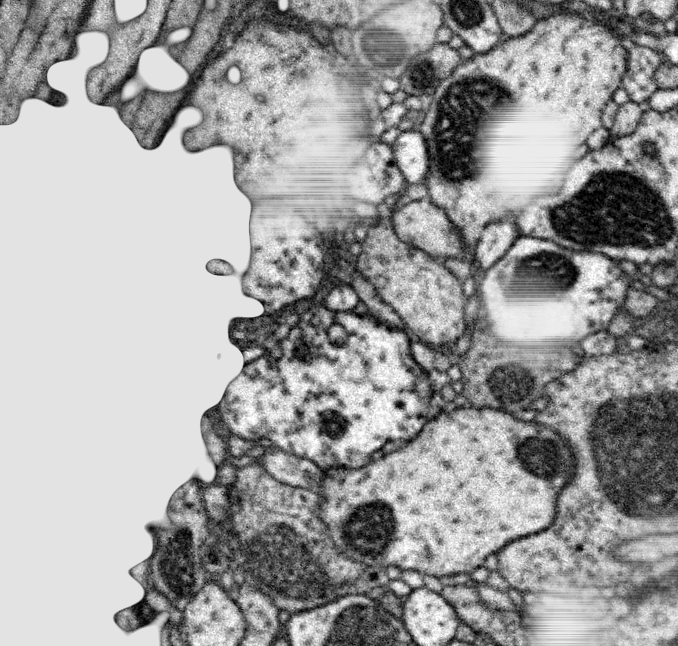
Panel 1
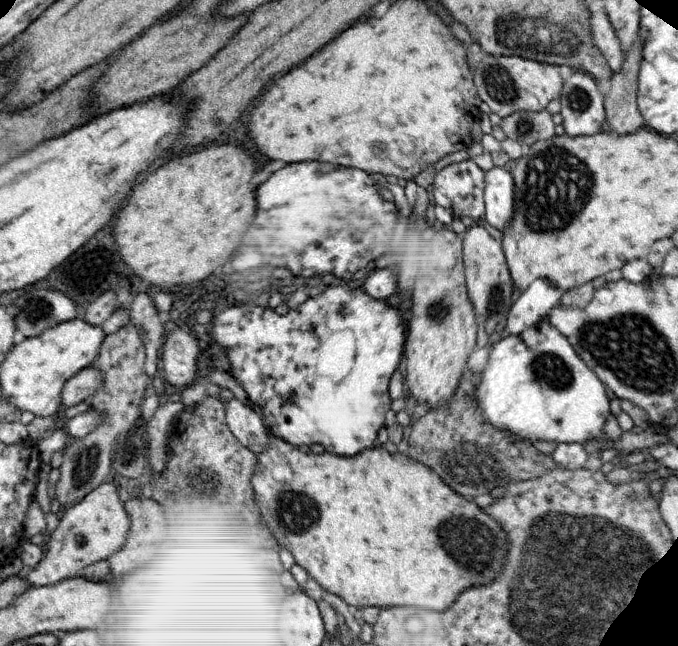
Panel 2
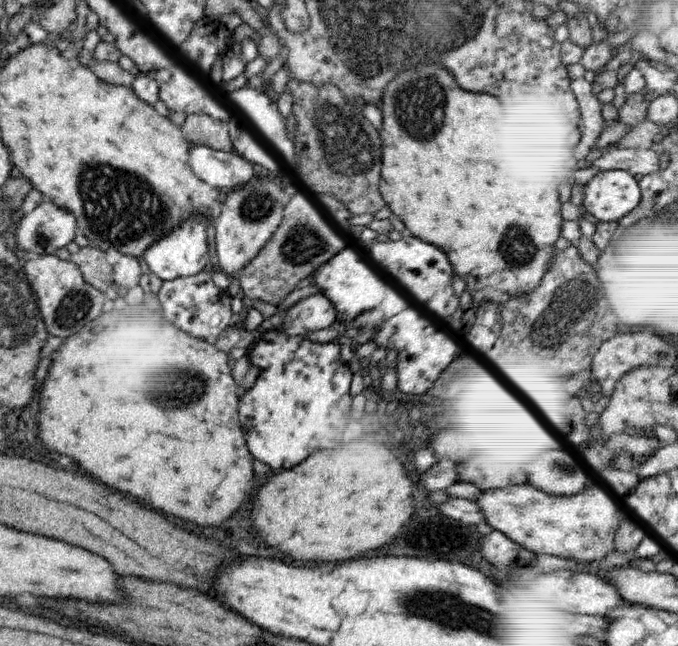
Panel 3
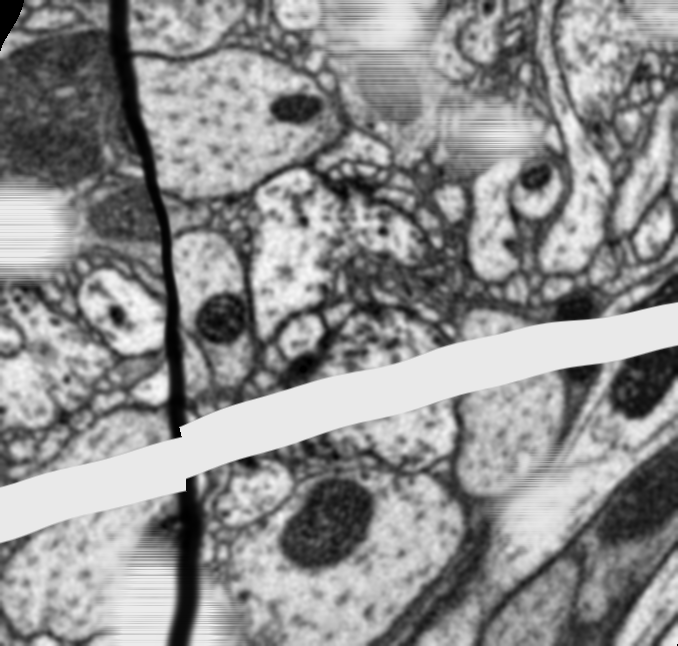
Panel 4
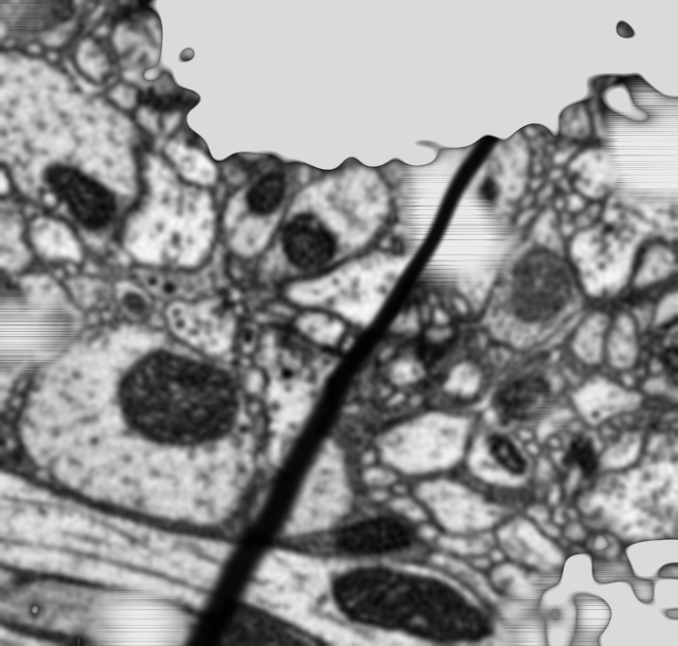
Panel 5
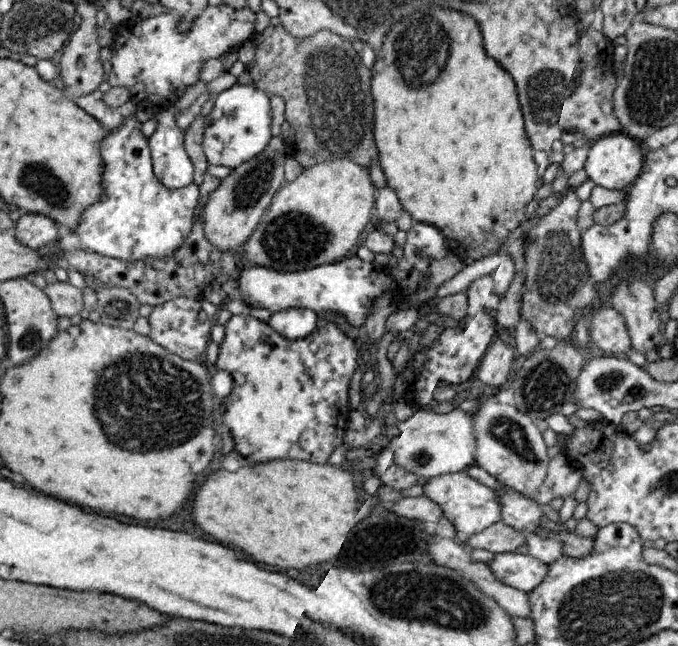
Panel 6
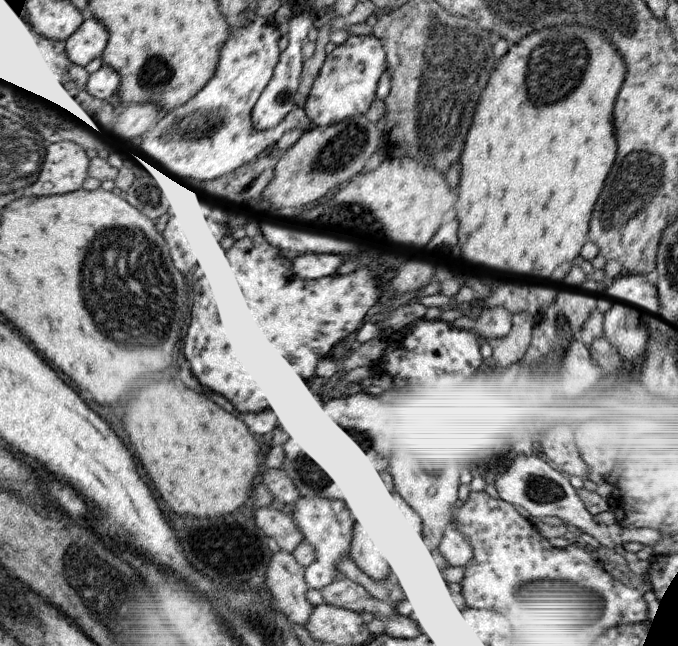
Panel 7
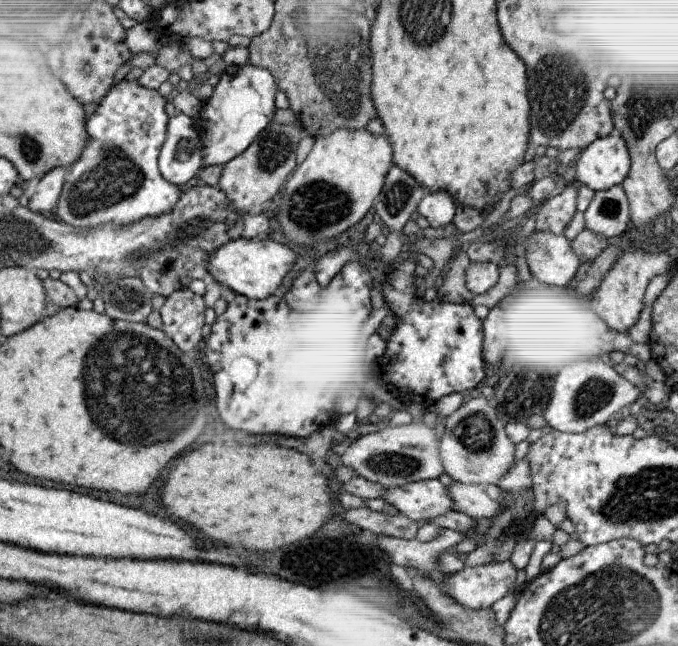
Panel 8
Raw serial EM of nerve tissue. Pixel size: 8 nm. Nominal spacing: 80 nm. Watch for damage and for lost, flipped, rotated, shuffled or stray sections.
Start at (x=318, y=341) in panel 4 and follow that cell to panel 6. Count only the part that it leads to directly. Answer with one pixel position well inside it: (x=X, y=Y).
(x=293, y=323)

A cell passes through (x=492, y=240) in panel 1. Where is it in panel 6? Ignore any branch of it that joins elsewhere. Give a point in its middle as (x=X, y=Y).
(x=172, y=167)

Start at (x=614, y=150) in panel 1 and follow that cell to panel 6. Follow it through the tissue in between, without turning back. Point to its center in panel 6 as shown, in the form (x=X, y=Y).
(x=152, y=58)

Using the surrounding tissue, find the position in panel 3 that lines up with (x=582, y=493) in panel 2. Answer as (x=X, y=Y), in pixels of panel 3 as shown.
(x=319, y=61)

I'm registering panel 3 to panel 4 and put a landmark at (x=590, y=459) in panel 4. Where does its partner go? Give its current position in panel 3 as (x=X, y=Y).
(x=318, y=598)

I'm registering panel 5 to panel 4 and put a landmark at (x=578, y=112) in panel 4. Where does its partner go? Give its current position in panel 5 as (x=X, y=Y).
(x=598, y=496)

